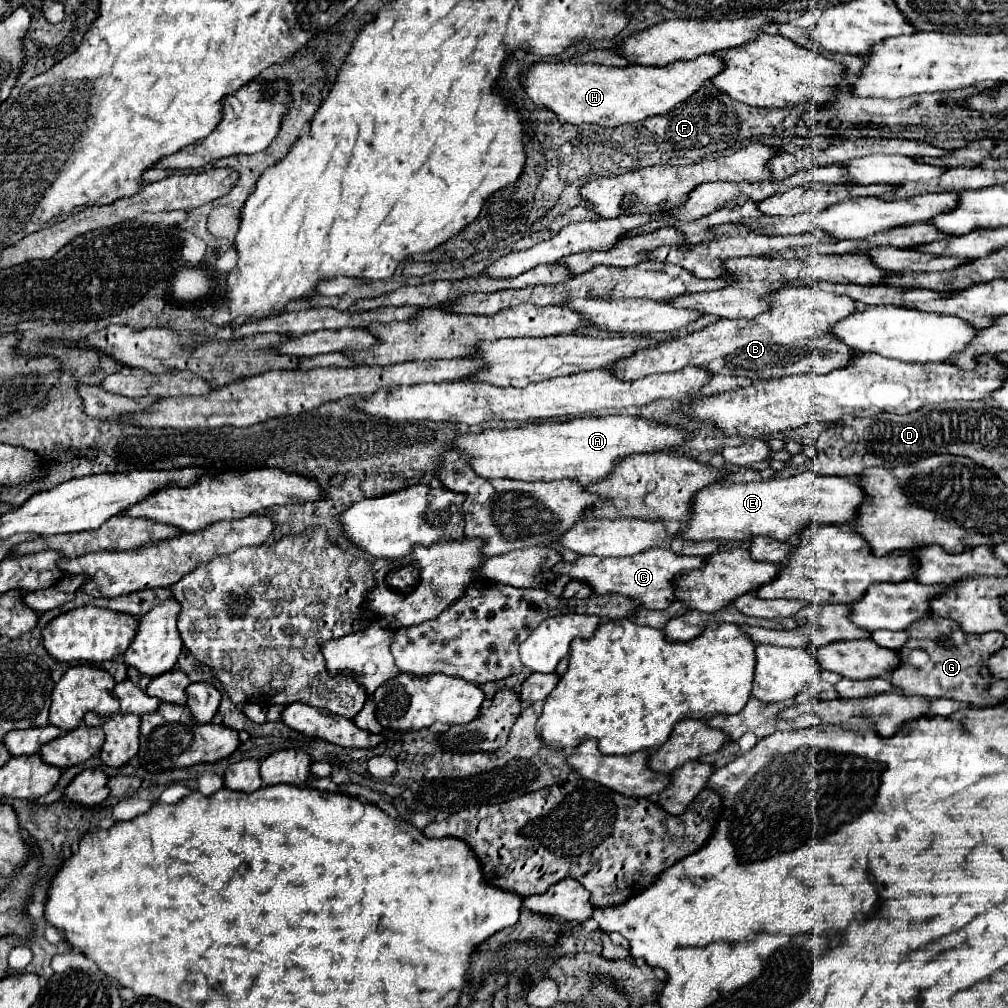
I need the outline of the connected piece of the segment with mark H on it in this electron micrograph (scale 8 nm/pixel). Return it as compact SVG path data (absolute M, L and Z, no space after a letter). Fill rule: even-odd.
M700 55L692 61L678 61L666 67L604 67L596 63L536 63L526 73L526 93L540 105L554 111L562 121L580 125L596 123L602 127L618 127L638 123L646 117L664 115L678 103L704 89L720 71L724 61L718 55Z

